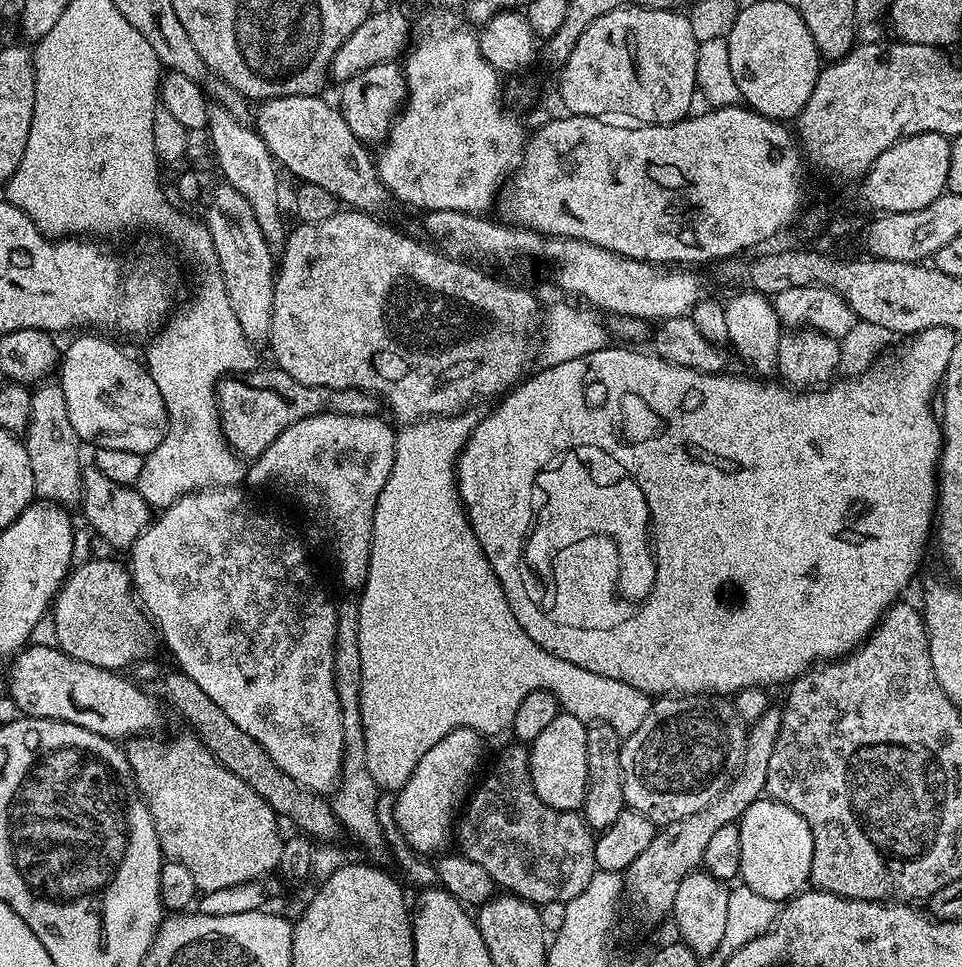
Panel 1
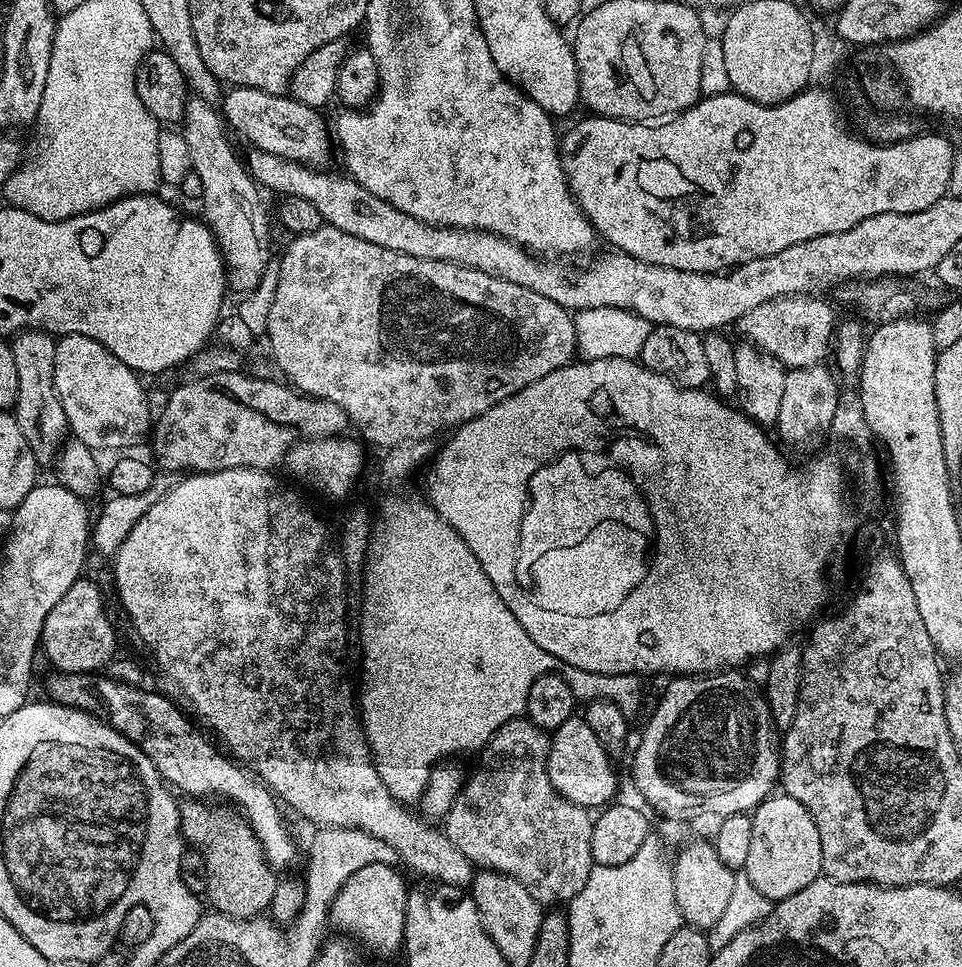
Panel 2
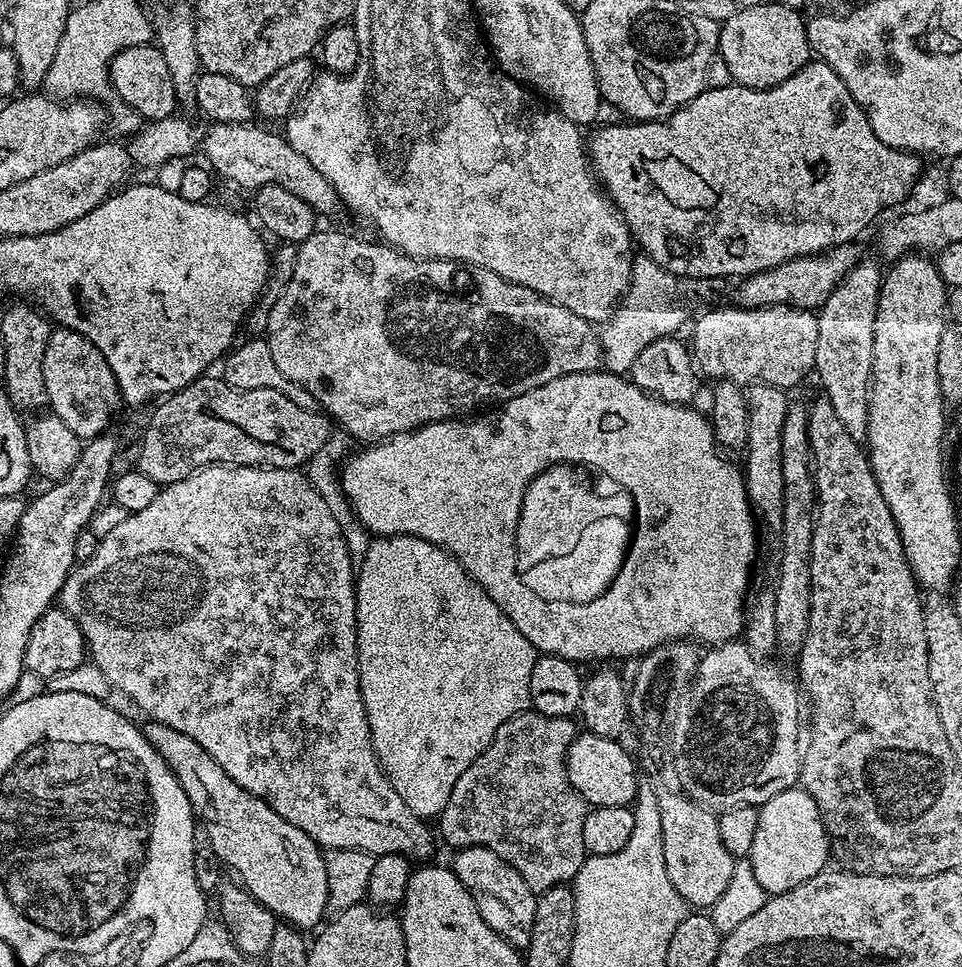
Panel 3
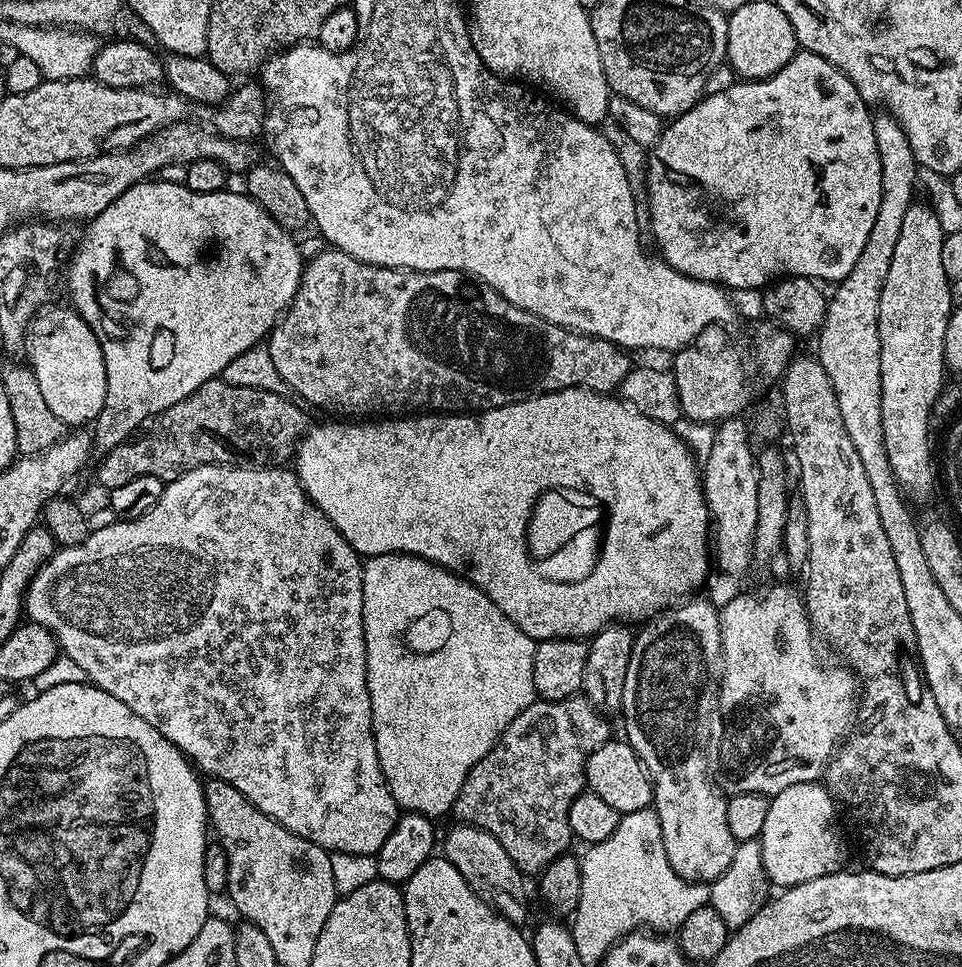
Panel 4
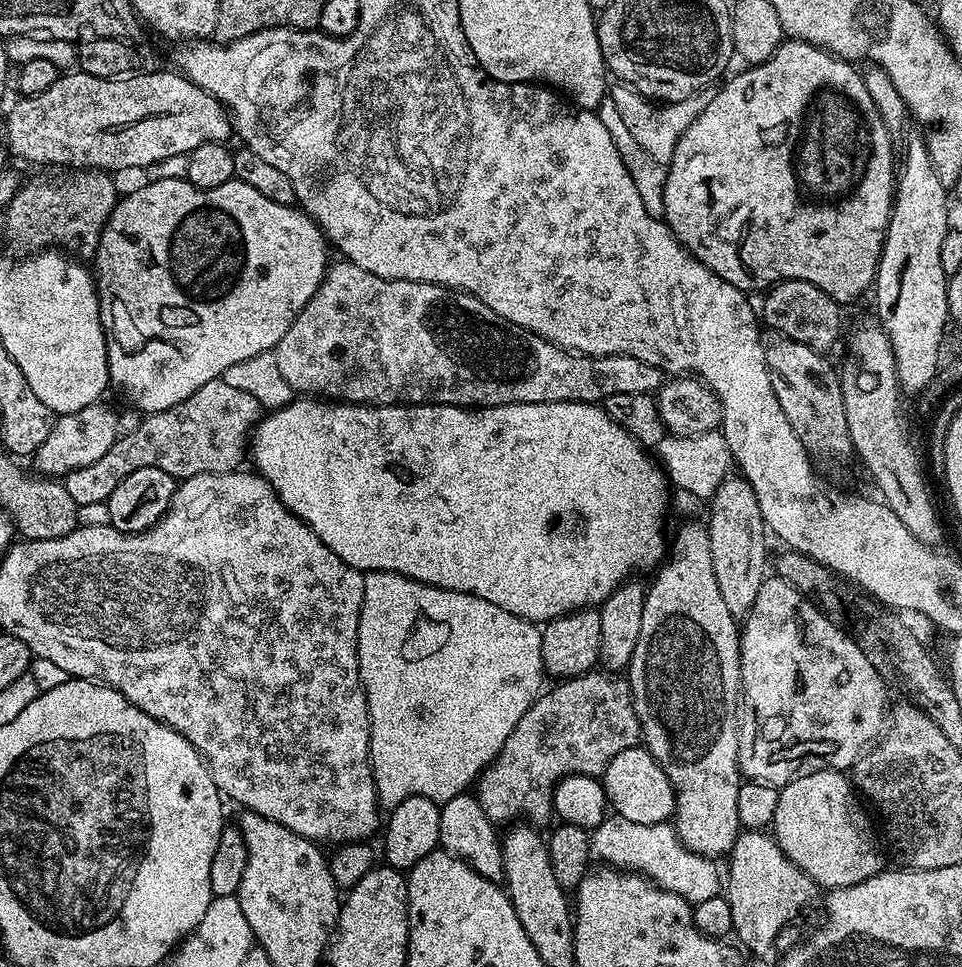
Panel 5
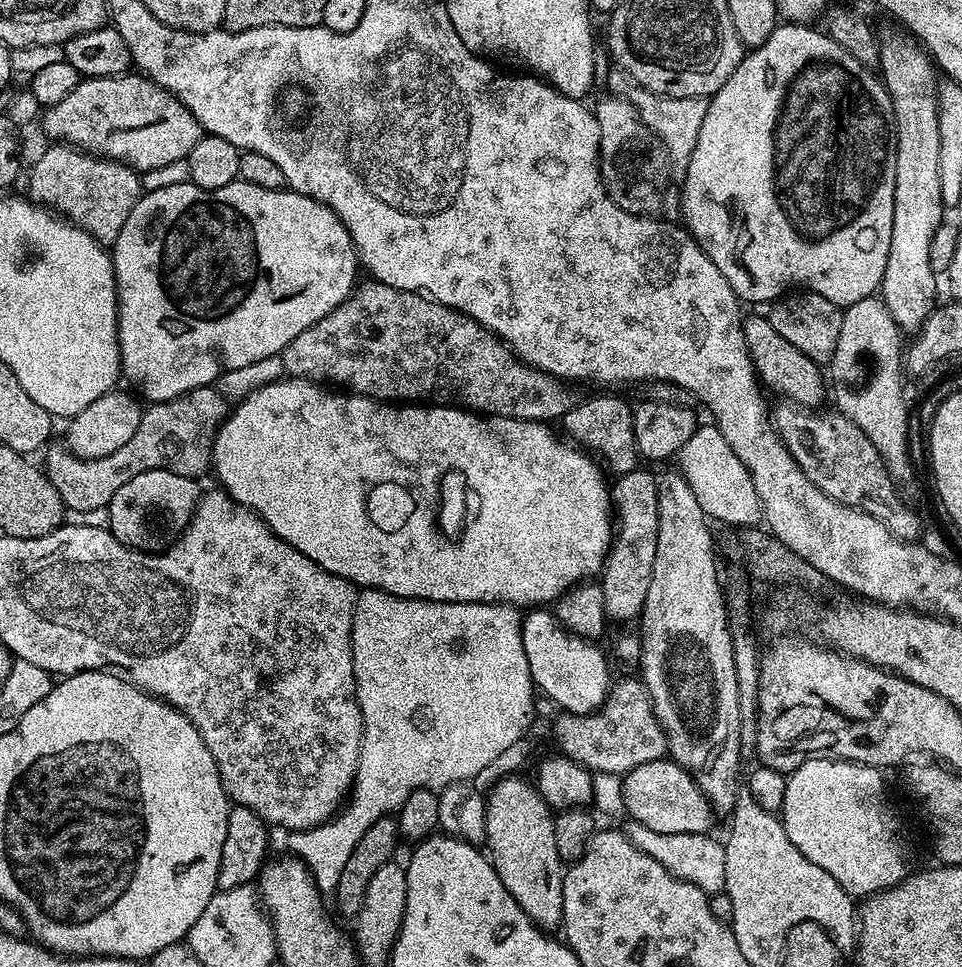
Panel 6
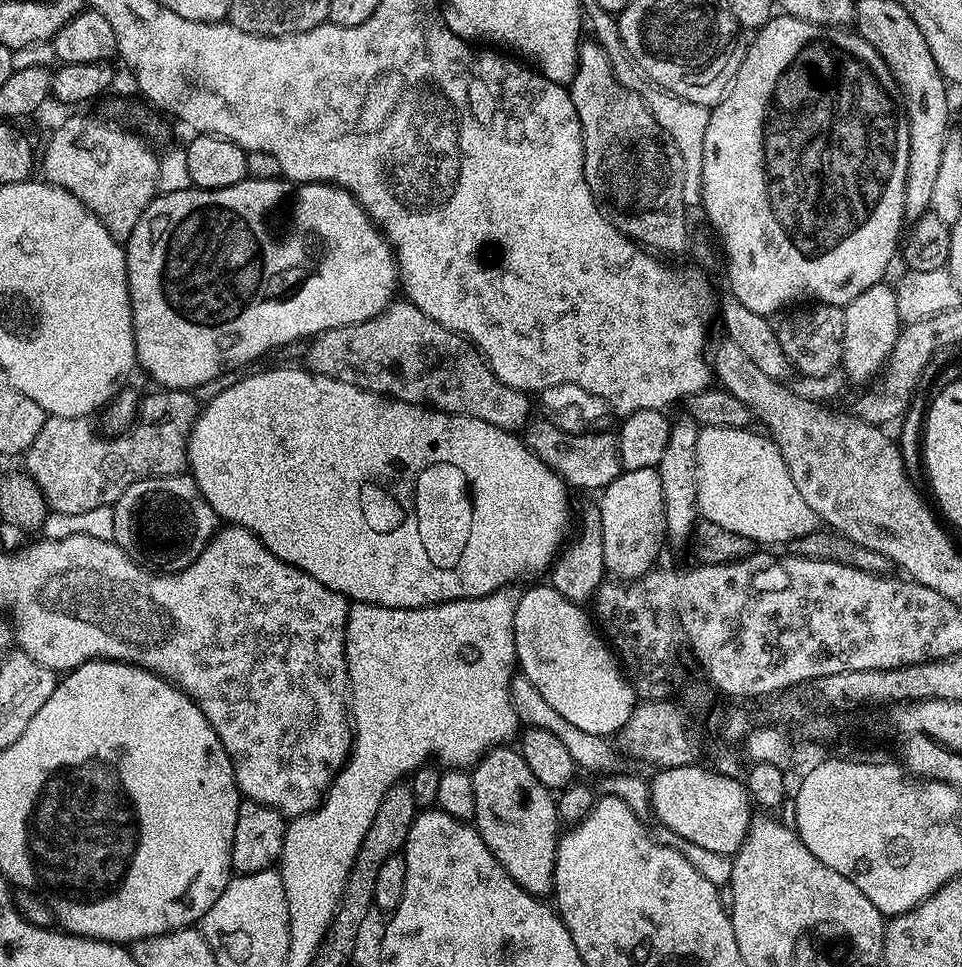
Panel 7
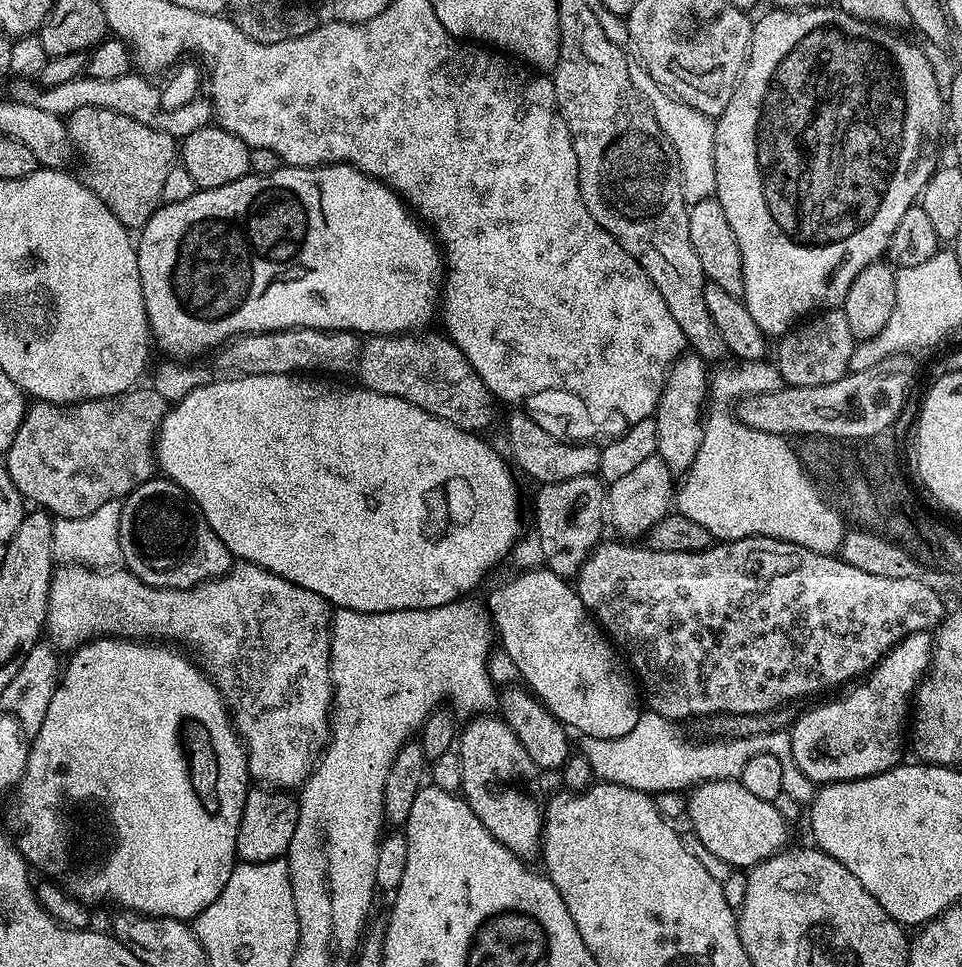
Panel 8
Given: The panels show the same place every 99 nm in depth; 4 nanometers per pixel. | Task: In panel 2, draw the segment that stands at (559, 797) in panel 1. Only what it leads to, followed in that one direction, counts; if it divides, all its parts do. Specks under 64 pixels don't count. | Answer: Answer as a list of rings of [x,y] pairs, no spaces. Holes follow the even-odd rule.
[[[573,714],[550,736],[548,750],[548,773],[550,782],[562,798],[589,810],[599,810],[611,803],[616,792],[616,772],[608,751],[598,742],[598,734],[586,726],[579,715]]]

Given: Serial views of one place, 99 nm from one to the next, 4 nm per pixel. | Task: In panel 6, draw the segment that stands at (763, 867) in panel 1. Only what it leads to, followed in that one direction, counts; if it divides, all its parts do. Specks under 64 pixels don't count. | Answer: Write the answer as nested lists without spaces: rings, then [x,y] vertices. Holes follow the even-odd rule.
[[[808,760],[802,766],[795,768],[788,776],[786,796],[780,811],[780,817],[790,842],[794,842],[794,846],[798,846],[798,850],[802,850],[802,854],[806,854],[810,862],[814,862],[814,866],[822,866],[822,870],[826,870],[826,874],[830,874],[830,878],[834,878],[838,886],[842,886],[842,890],[846,890],[854,898],[867,898],[876,892],[885,892],[887,888],[893,888],[895,884],[903,882],[910,872],[908,860],[904,857],[904,848],[899,844],[900,836],[896,833],[896,816],[892,813],[891,806],[888,805],[888,796],[884,793],[884,780],[880,776],[883,776],[881,769],[872,768],[869,764],[858,764],[850,760]]]

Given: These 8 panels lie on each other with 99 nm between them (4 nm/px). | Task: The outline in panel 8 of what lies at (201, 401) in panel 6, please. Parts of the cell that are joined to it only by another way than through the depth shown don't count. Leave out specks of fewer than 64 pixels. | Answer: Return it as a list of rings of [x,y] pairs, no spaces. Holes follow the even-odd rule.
[[[137,386],[121,396],[83,400],[77,404],[58,405],[36,400],[27,405],[22,426],[7,450],[8,476],[25,501],[32,503],[33,500],[36,503],[33,505],[56,518],[83,518],[104,502],[123,501],[139,484],[153,479],[156,433],[169,407],[151,386]]]

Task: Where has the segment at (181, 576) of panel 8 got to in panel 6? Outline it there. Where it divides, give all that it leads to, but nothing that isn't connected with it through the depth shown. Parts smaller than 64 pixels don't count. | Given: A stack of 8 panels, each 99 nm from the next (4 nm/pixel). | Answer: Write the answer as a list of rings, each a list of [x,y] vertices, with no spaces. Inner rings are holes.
[[[146,470],[142,474],[134,474],[134,478],[130,478],[130,482],[126,482],[126,486],[122,486],[122,490],[118,490],[118,494],[114,494],[114,498],[108,503],[108,531],[128,548],[153,554],[164,551],[183,533],[192,521],[192,515],[196,513],[196,505],[202,495],[202,488],[196,484],[199,483],[193,477],[174,474],[170,470]]]

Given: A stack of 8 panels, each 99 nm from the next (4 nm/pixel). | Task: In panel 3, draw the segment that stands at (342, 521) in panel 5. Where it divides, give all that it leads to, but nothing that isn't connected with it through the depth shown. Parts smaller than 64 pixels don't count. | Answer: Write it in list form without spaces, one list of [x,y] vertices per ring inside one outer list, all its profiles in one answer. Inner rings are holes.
[[[607,370],[566,374],[562,378],[554,378],[554,382],[546,382],[534,390],[526,390],[526,394],[518,394],[518,398],[505,400],[503,404],[493,407],[483,414],[476,414],[471,418],[439,420],[433,424],[423,424],[415,432],[394,434],[388,437],[387,440],[369,443],[365,447],[368,448],[365,452],[357,451],[347,457],[349,460],[345,462],[344,466],[342,464],[339,478],[342,490],[345,491],[345,496],[349,500],[353,513],[370,533],[380,538],[385,536],[417,536],[423,540],[429,540],[431,544],[436,544],[438,547],[446,549],[479,582],[482,590],[486,590],[486,594],[490,594],[490,598],[494,598],[494,602],[498,602],[498,606],[504,611],[506,618],[510,618],[510,622],[514,622],[514,626],[518,626],[518,630],[522,630],[525,638],[536,647],[537,653],[561,656],[573,662],[581,662],[580,660],[616,662],[612,660],[624,660],[627,656],[639,658],[645,652],[653,652],[655,648],[661,648],[664,644],[671,644],[673,640],[699,642],[704,646],[719,646],[735,641],[743,633],[745,627],[746,597],[750,592],[748,575],[751,574],[752,563],[756,560],[756,526],[758,527],[758,520],[753,513],[752,504],[748,500],[745,473],[739,467],[736,469],[730,461],[723,460],[720,457],[722,452],[717,445],[711,419],[705,413],[703,416],[702,413],[695,412],[694,409],[695,407],[687,404],[668,404],[665,400],[659,400],[657,396],[650,396],[647,392],[641,390],[638,385],[632,383],[631,379],[624,374],[617,374]],[[628,504],[632,504],[633,510],[636,511],[636,520],[628,520],[627,514],[624,513],[628,508]],[[536,596],[540,600],[545,600],[548,604],[536,604]]]

